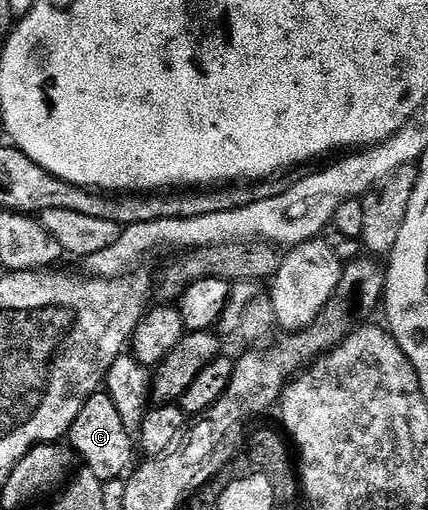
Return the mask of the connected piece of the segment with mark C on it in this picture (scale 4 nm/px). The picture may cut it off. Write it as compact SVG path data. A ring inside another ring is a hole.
M106 390L94 392L85 402L85 406L81 406L81 414L77 414L69 433L69 444L76 457L82 463L83 460L87 463L84 464L86 471L97 474L101 481L126 477L132 467L131 459L135 452L137 456L132 433L121 422L121 414L117 414L117 406L113 406L113 400Z

